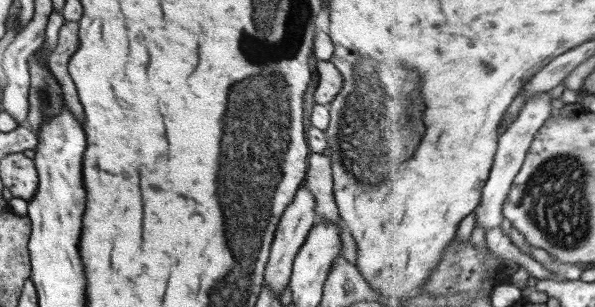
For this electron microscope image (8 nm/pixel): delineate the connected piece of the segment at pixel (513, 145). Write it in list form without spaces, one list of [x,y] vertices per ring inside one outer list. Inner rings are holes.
[[[543,93],[536,97],[530,98],[521,108],[518,116],[508,125],[506,131],[500,135],[500,142],[495,161],[492,166],[492,172],[488,182],[484,186],[481,205],[476,209],[476,224],[483,226],[486,231],[499,228],[505,215],[503,214],[503,205],[507,200],[515,177],[519,174],[525,156],[531,148],[535,135],[538,130],[552,117],[555,109],[551,104],[551,94]]]

